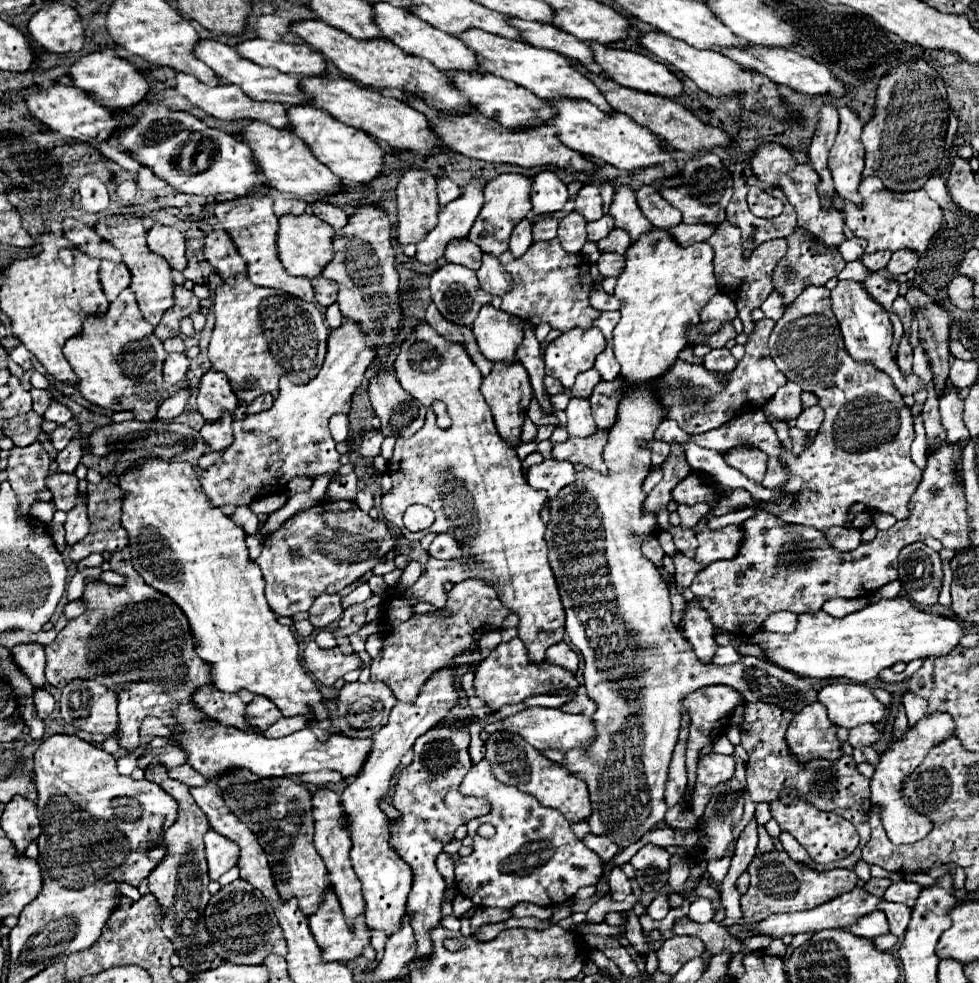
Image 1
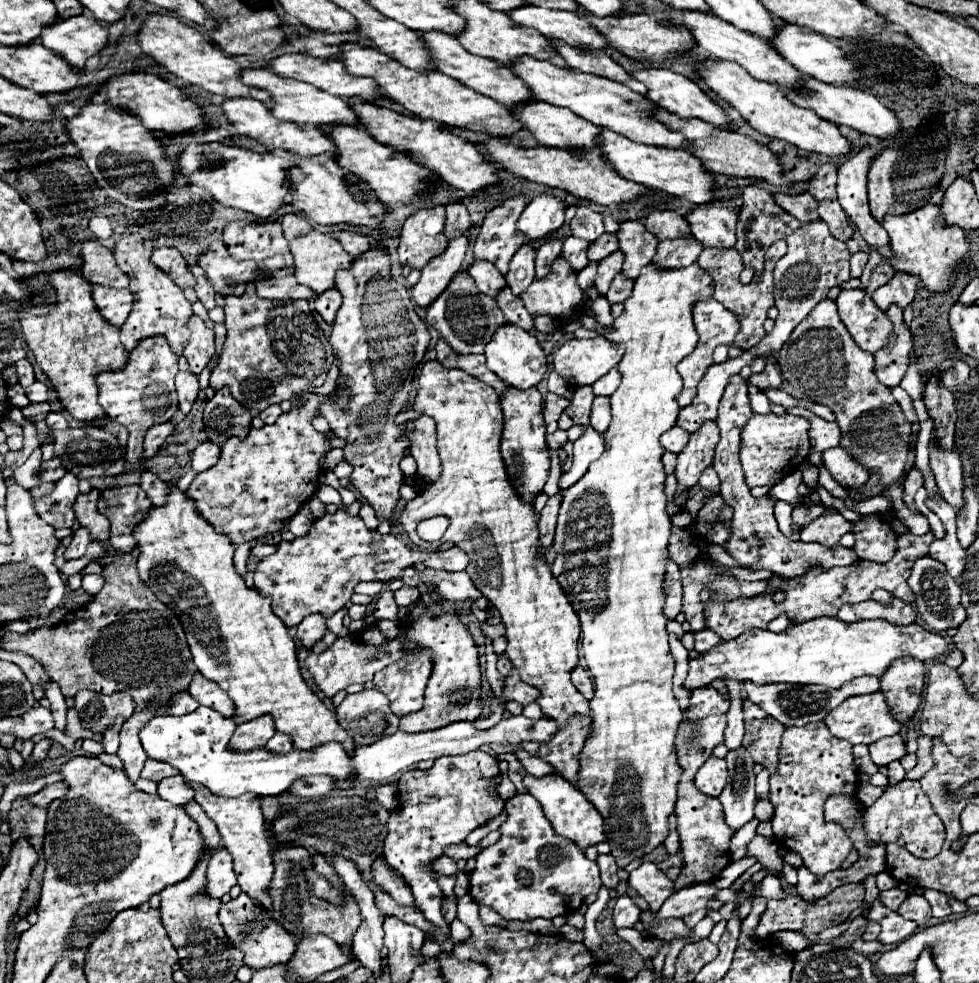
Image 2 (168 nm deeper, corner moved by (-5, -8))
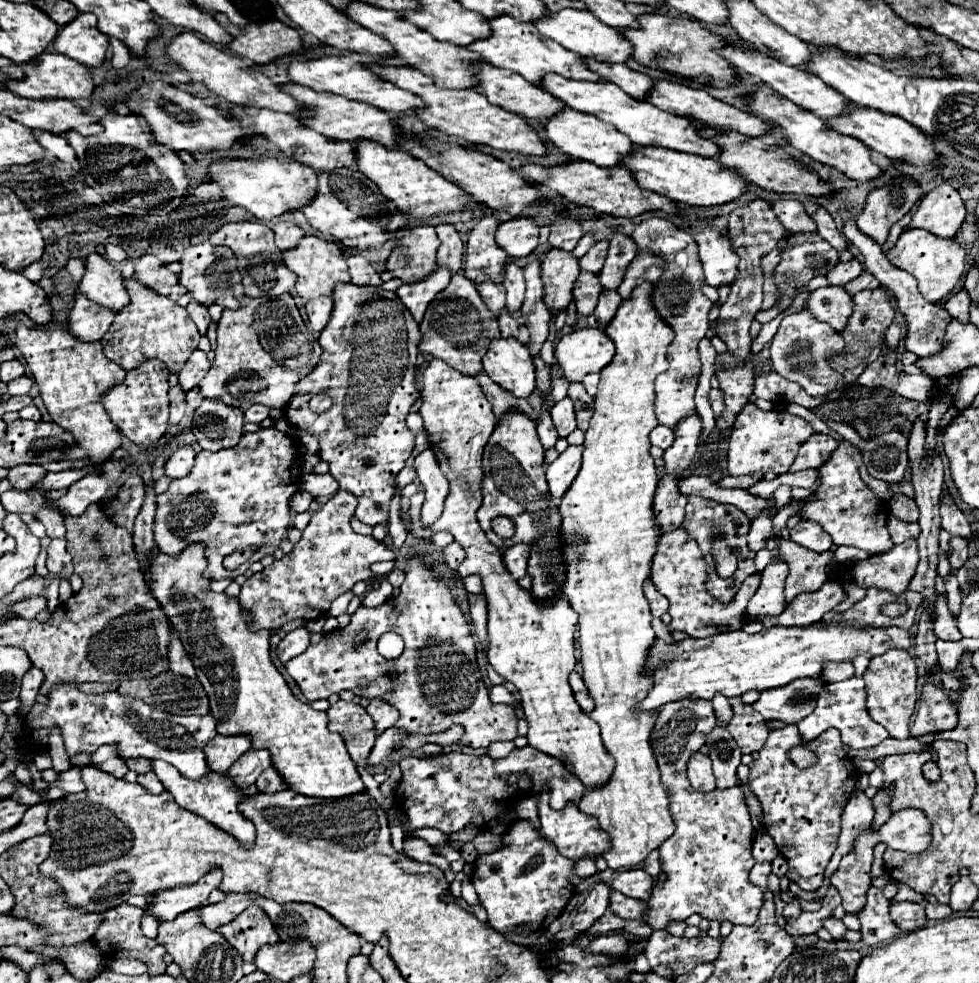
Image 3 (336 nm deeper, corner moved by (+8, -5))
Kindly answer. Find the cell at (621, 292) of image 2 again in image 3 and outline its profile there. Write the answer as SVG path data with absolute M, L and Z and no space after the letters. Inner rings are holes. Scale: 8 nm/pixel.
M603 289L603 291L601 291L597 309L593 311L595 317L597 317L597 321L601 323L601 327L605 327L605 325L611 321L611 317L615 315L619 303L621 303L621 295L619 295L615 289Z

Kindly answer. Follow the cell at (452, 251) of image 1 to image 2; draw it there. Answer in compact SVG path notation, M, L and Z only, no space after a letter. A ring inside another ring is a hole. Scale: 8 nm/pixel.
M474 262L468 270L468 274L474 278L474 282L478 284L478 290L496 298L498 292L502 288L506 288L506 280L504 276L498 272L498 268L494 268L492 264L486 262Z

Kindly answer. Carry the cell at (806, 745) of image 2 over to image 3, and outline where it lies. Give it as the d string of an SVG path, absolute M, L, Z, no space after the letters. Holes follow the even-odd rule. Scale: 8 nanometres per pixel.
M797 725L773 729L759 751L759 759L753 761L749 769L749 787L761 803L763 827L789 863L787 877L805 891L819 889L825 867L837 847L843 807L855 791L855 765L847 757L837 729L827 729L813 741L803 741ZM797 745L815 753L817 763L807 769L795 767L787 751Z

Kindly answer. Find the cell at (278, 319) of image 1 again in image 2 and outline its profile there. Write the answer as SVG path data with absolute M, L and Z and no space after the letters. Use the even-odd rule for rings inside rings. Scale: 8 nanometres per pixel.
M246 290L242 296L226 296L226 342L220 364L210 374L210 388L230 388L232 396L238 400L246 400L254 412L264 410L270 404L280 404L282 400L292 400L306 386L322 386L326 374L334 362L332 348L328 338L318 328L308 300L264 300L254 294L254 290Z

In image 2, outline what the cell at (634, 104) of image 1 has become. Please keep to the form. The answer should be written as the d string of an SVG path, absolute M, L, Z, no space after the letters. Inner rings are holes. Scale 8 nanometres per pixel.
M724 130L714 138L706 140L694 140L694 148L690 148L694 156L698 156L704 164L706 170L714 174L728 174L728 176L738 176L738 178L756 178L756 180L766 180L774 186L792 186L794 182L788 182L782 178L782 166L778 160L778 154L774 154L768 146L758 144L756 140L742 136L732 130Z

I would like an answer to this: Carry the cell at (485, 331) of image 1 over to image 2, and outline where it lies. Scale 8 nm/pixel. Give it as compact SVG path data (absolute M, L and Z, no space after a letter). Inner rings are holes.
M510 324L498 328L498 332L492 336L490 344L486 344L484 356L486 356L486 366L494 374L498 374L508 386L514 386L520 390L538 386L548 370L548 360L546 360L542 346L538 344L538 340L530 332L526 332L518 326L510 326Z

